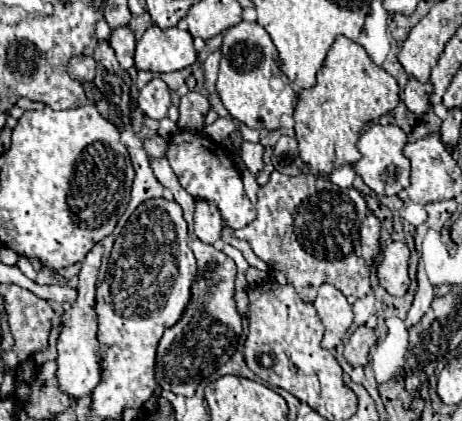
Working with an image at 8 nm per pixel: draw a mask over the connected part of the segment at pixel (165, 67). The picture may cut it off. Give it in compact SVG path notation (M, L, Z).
M151 26L137 40L135 68L145 72L175 72L193 66L197 60L193 36L181 28Z

